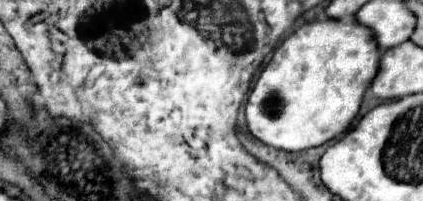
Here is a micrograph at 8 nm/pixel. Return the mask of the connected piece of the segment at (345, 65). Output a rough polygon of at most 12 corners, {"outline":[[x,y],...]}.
{"outline":[[357,19],[291,33],[245,107],[275,149],[351,125],[381,49]]}

